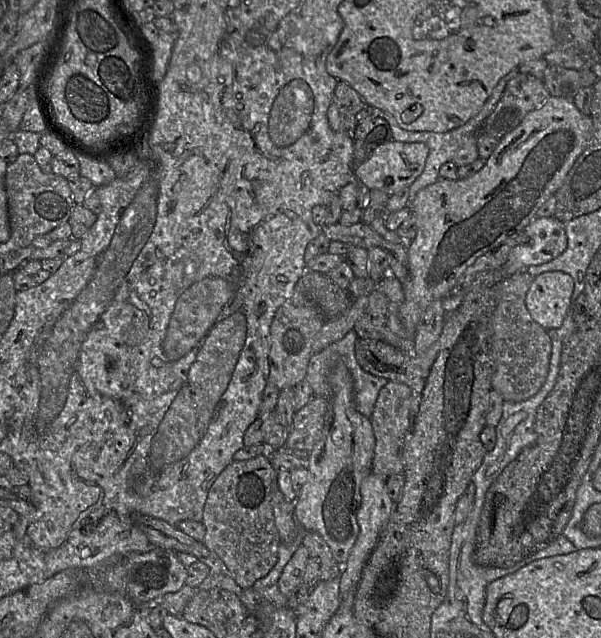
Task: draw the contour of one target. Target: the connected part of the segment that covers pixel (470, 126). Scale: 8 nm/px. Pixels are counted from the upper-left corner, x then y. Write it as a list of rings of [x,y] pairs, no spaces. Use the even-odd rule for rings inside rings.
[[[519,66],[516,67],[510,74],[505,75],[505,77],[501,78],[501,80],[497,83],[495,88],[493,89],[490,97],[487,99],[481,110],[471,119],[469,119],[465,124],[462,126],[459,126],[455,129],[452,129],[448,132],[431,132],[431,131],[409,131],[401,128],[398,124],[396,119],[389,113],[385,113],[382,110],[375,108],[373,111],[375,112],[375,117],[382,117],[385,119],[388,124],[390,125],[390,128],[392,130],[392,136],[393,140],[405,142],[405,143],[411,143],[411,142],[422,142],[425,143],[428,146],[429,154],[427,156],[424,169],[420,176],[410,185],[409,187],[409,204],[412,203],[414,198],[416,197],[417,193],[424,187],[431,185],[435,183],[440,177],[439,177],[439,170],[440,167],[449,161],[452,161],[454,155],[460,148],[460,146],[463,144],[464,140],[472,135],[476,134],[481,130],[481,127],[485,121],[485,119],[489,116],[489,114],[493,111],[494,107],[500,100],[504,89],[506,87],[506,84],[514,78],[519,73]]]

